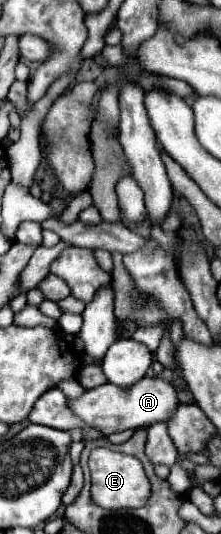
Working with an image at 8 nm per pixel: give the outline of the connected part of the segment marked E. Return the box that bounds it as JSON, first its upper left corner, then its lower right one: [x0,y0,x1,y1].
[89,448,150,509]

